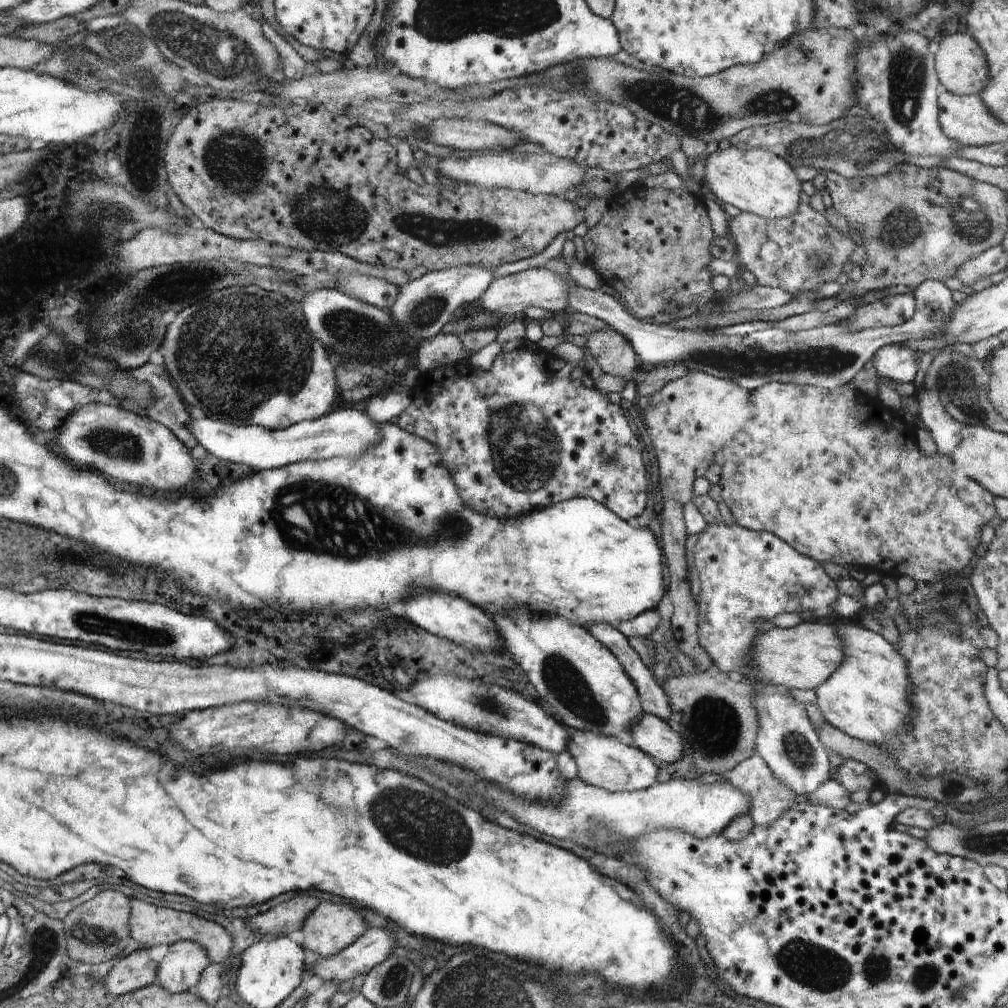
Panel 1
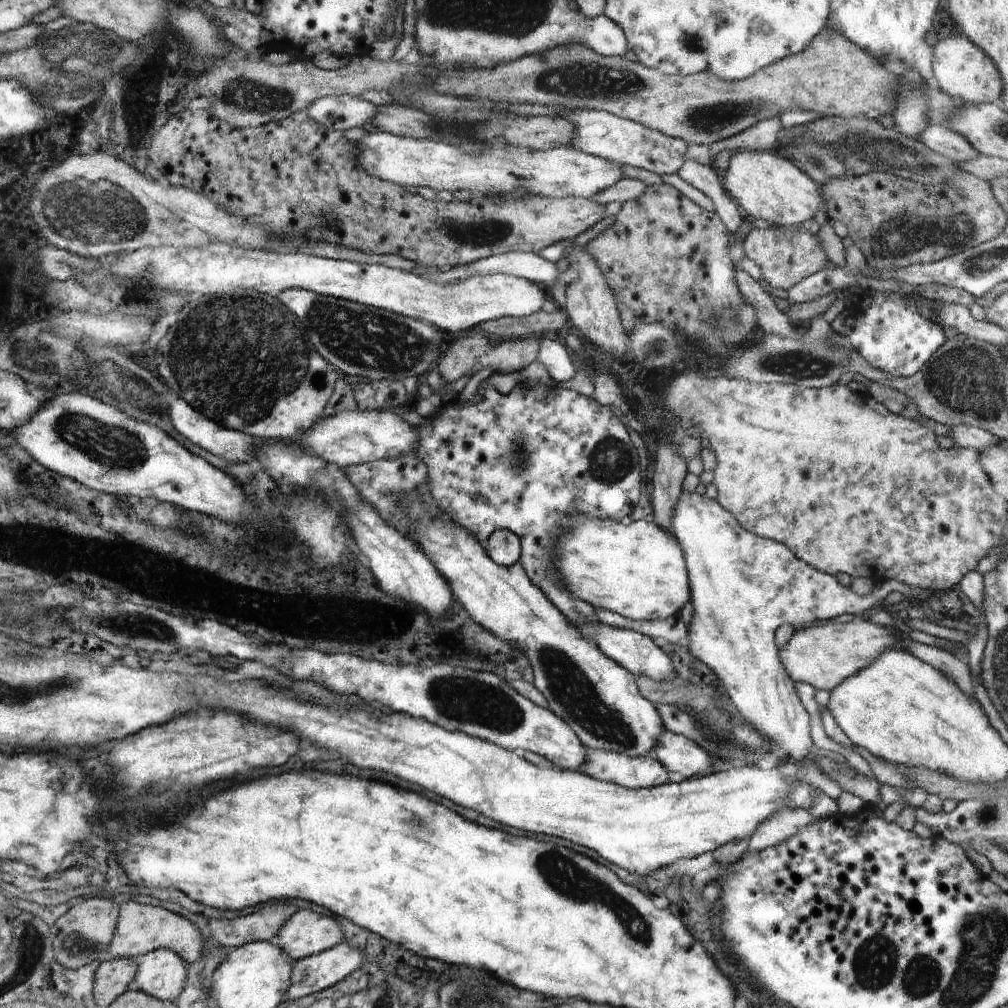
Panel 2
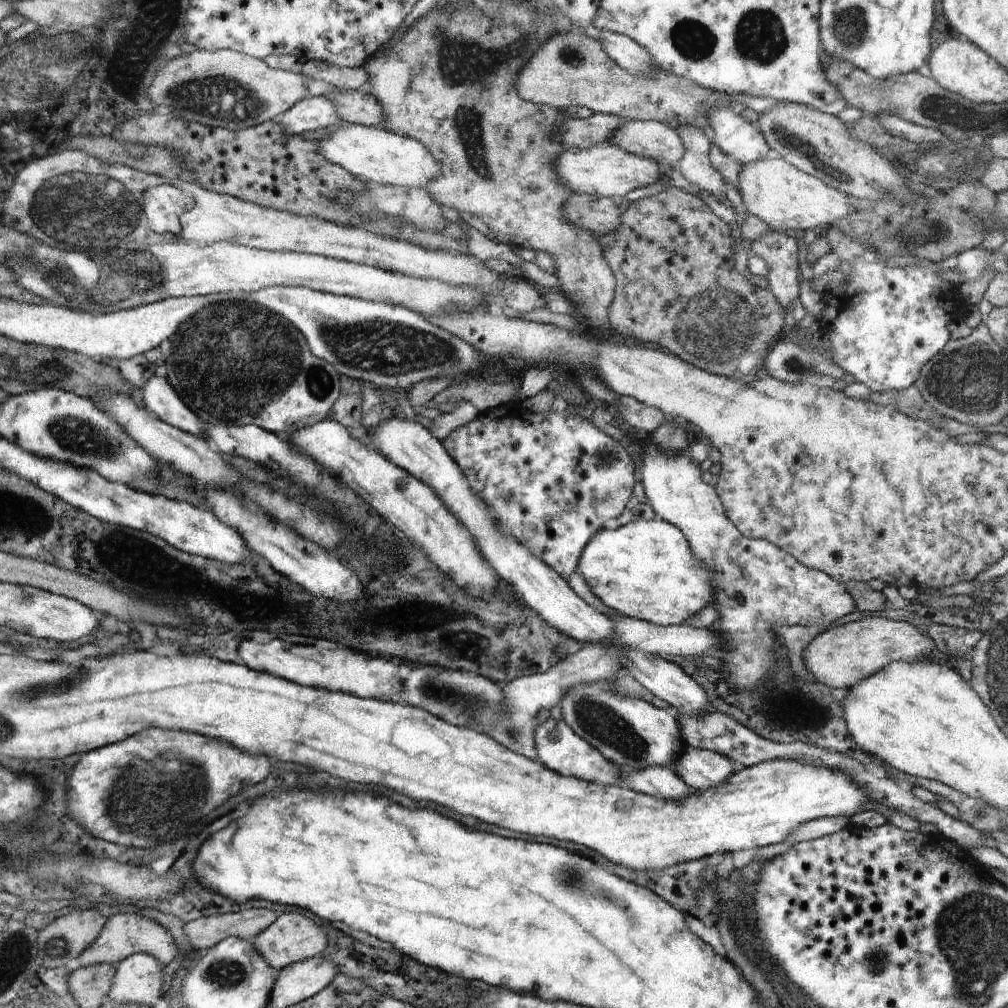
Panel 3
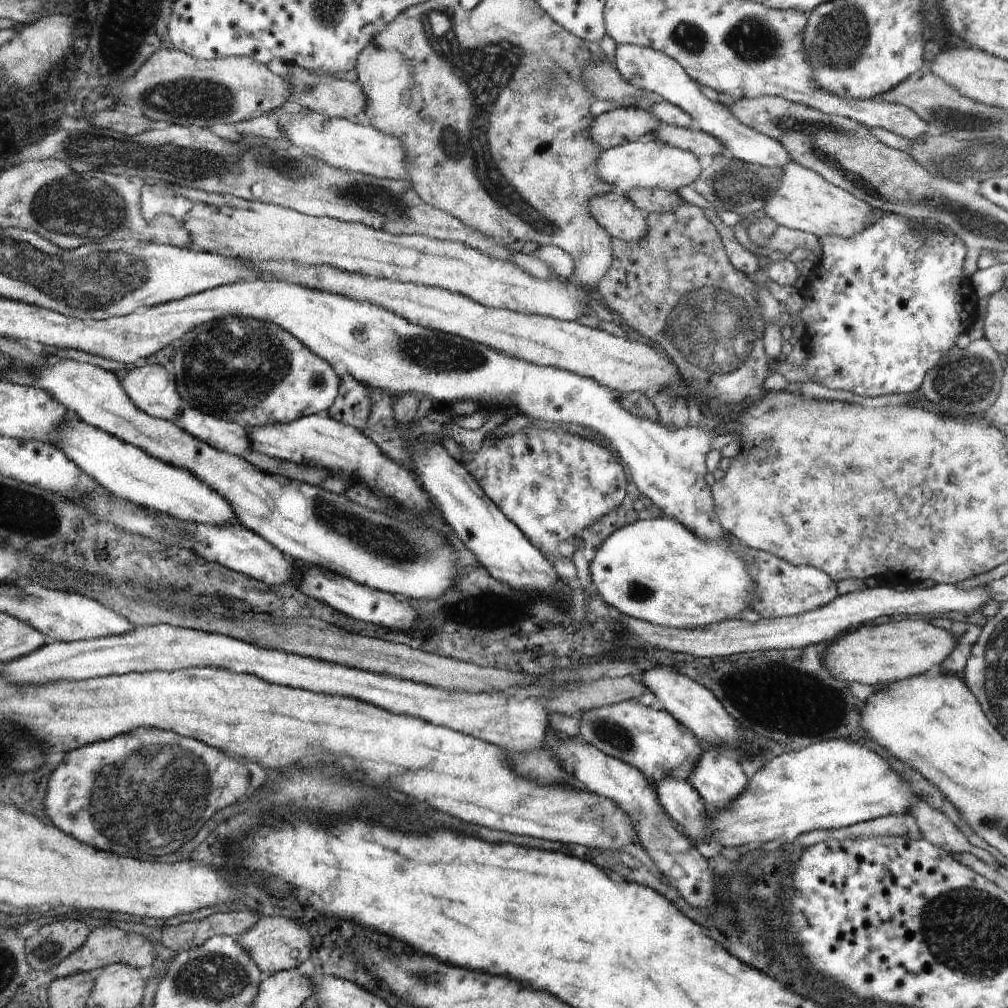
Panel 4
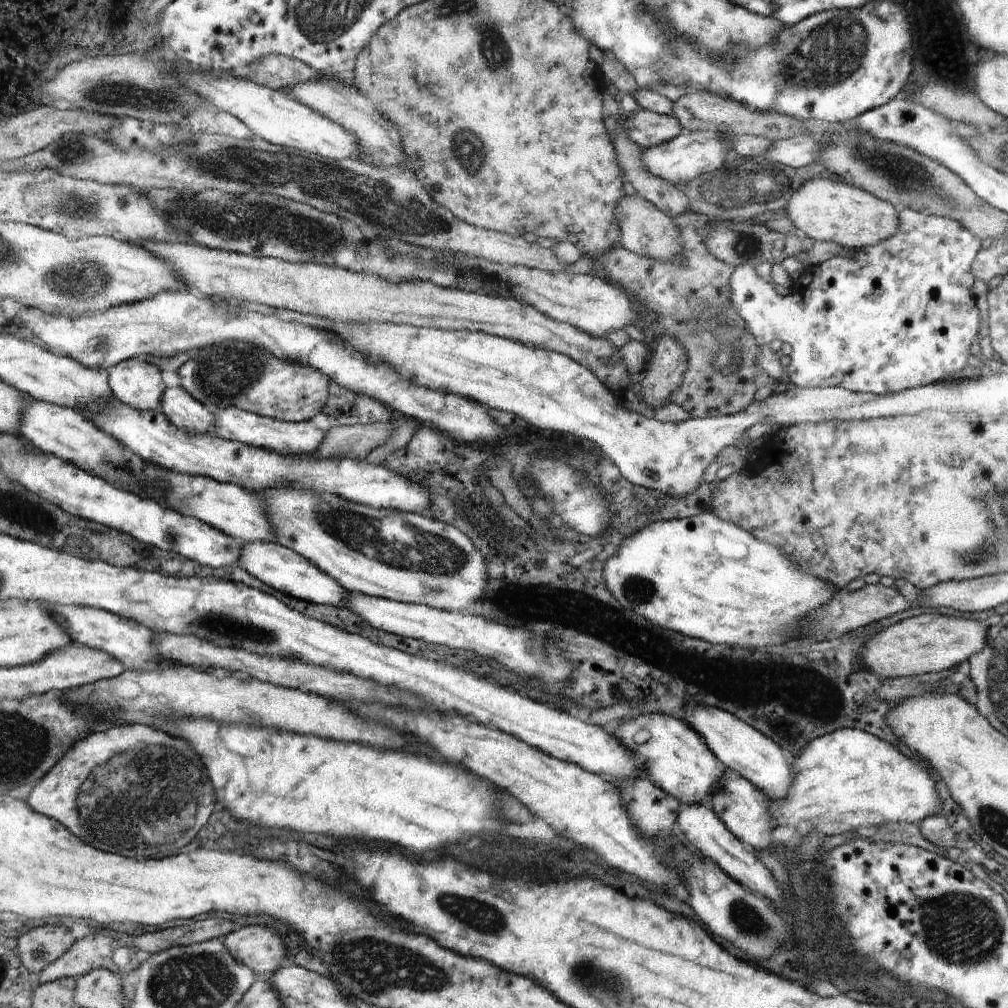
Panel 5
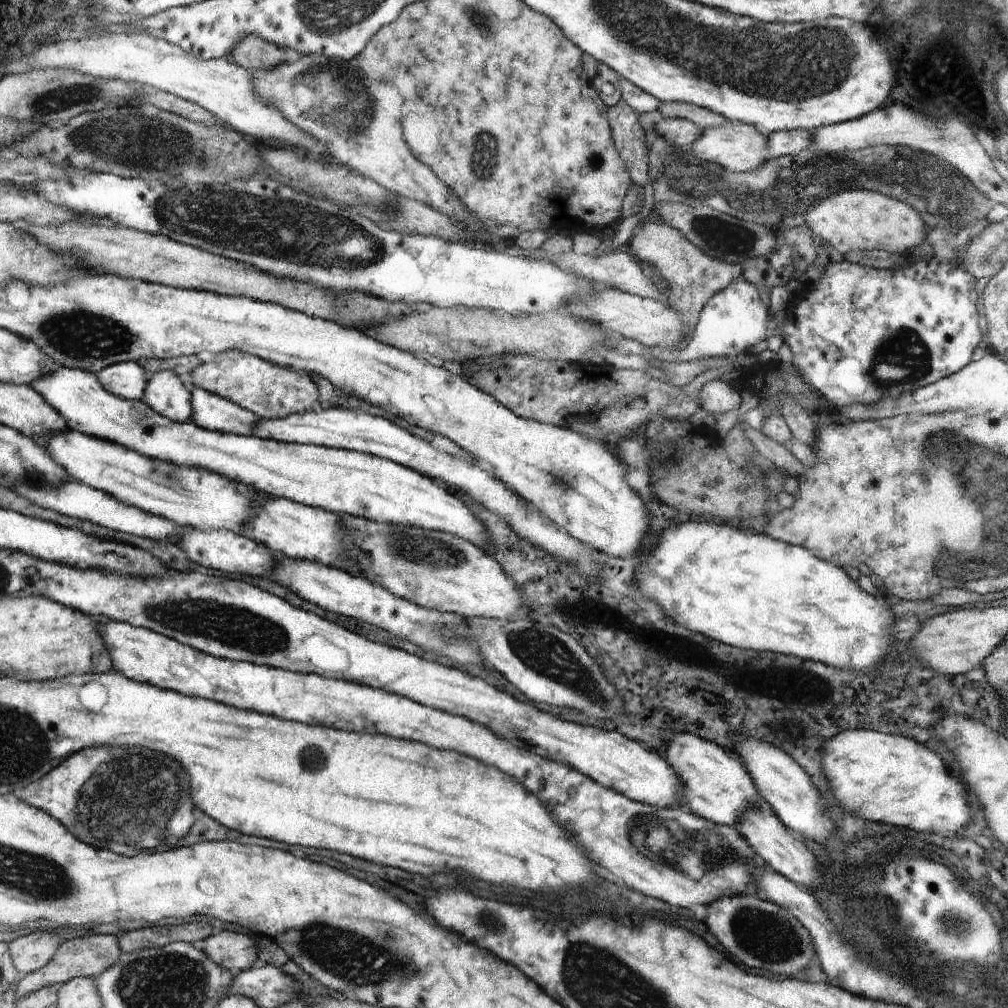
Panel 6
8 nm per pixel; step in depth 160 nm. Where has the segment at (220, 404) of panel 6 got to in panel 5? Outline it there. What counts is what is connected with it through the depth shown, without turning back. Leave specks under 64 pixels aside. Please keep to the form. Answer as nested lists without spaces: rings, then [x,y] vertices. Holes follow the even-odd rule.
[[[226,406],[226,408],[218,408],[218,412],[214,414],[216,418],[215,435],[225,440],[236,440],[247,446],[256,446],[268,452],[276,452],[276,454],[311,454],[315,452],[324,438],[324,432],[316,428],[312,421],[300,423],[288,423],[269,417],[262,417],[238,409],[236,406]]]

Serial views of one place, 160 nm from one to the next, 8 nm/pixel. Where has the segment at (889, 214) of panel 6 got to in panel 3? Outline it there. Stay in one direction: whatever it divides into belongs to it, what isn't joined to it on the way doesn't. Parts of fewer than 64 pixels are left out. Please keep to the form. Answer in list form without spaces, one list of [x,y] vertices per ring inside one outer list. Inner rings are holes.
[[[778,154],[743,166],[739,188],[748,214],[754,214],[775,230],[793,234],[795,230],[815,228],[820,233],[837,224],[853,209],[847,195],[829,187],[822,179],[798,170]]]

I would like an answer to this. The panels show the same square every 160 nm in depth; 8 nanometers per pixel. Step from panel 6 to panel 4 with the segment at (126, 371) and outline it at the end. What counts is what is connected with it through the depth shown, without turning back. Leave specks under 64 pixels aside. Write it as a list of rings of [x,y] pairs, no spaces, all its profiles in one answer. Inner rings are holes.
[[[148,362],[145,366],[132,368],[120,381],[126,394],[133,400],[134,406],[144,411],[145,414],[173,423],[180,417],[182,402],[178,396],[179,392],[176,392],[177,386],[174,386],[175,380],[168,376],[168,372],[164,372],[162,365]]]

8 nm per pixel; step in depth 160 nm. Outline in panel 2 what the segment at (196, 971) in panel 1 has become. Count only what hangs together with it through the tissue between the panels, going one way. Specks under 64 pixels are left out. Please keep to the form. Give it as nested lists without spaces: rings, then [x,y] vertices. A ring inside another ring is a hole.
[[[156,949],[132,959],[139,966],[133,984],[142,992],[163,1001],[176,1001],[186,984],[186,965],[174,951]]]

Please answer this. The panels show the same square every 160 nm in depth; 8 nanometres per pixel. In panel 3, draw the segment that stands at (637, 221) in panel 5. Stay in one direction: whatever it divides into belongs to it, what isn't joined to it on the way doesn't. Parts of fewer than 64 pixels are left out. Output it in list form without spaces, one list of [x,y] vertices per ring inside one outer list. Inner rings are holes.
[[[570,193],[564,204],[565,219],[575,227],[593,232],[598,238],[619,225],[621,214],[618,201],[608,197]]]

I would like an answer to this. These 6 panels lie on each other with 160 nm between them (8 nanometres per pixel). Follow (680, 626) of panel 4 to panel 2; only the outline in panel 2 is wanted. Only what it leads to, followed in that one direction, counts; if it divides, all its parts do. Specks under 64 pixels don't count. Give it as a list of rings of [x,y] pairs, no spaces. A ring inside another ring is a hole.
[[[580,511],[569,516],[559,528],[561,533],[553,542],[549,557],[563,585],[576,598],[591,604],[595,609],[611,610],[620,616],[651,621],[678,616],[684,604],[692,598],[688,567],[680,543],[672,534],[654,522],[636,520],[628,525],[609,518],[590,518]]]

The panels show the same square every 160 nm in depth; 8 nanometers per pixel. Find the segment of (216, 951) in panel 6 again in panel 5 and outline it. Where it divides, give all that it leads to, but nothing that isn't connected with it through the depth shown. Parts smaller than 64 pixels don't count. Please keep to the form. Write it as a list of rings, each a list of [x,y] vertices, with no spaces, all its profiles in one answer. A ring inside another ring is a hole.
[[[244,926],[221,941],[226,950],[256,972],[257,977],[264,976],[264,972],[276,972],[286,958],[284,938],[268,926]]]

